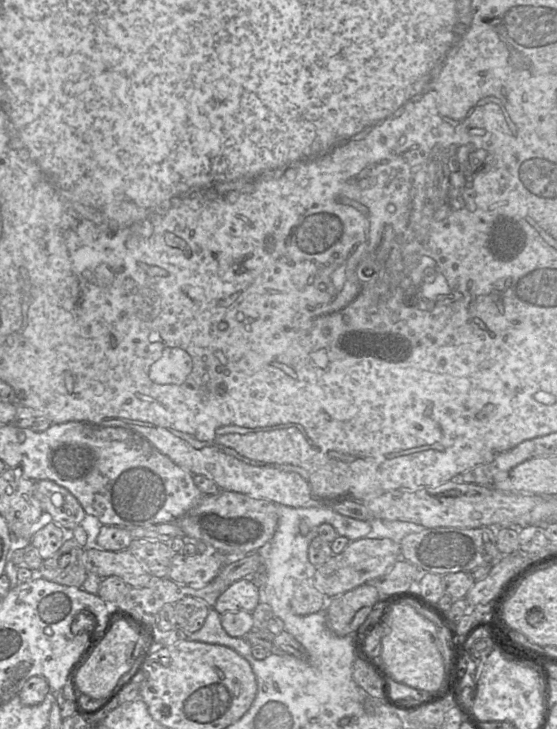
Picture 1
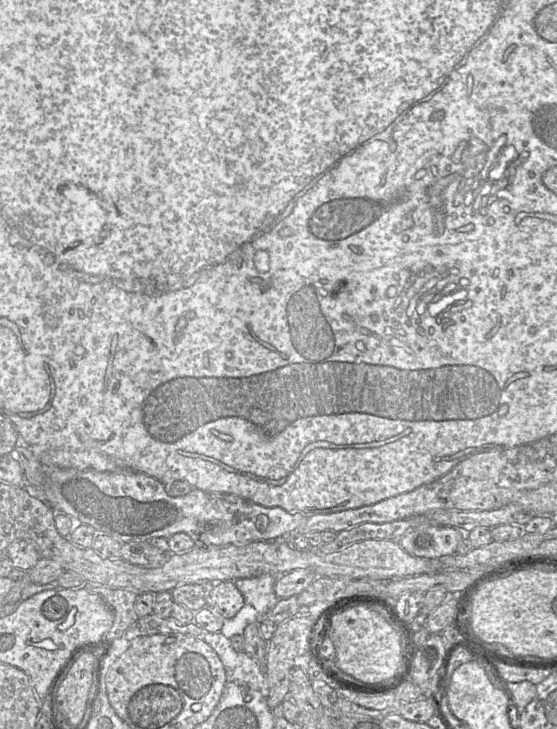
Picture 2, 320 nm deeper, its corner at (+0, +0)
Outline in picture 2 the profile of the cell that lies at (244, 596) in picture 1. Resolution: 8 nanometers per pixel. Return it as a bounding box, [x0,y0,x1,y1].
[206,581,245,619]

